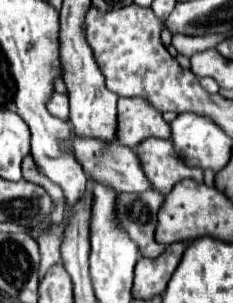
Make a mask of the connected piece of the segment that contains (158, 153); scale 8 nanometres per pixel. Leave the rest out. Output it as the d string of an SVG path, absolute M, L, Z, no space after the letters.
M147 138L137 146L137 154L143 166L145 178L149 180L151 188L161 194L169 194L171 188L183 178L191 178L195 182L203 180L203 170L185 166L175 154L171 140Z

